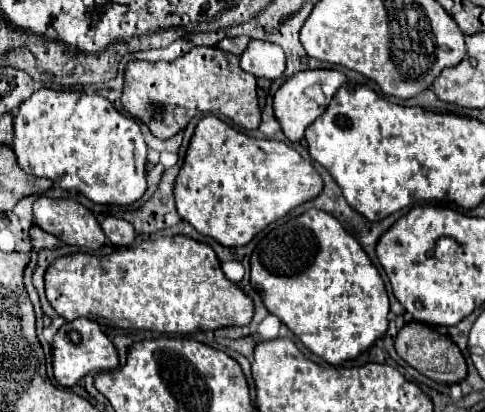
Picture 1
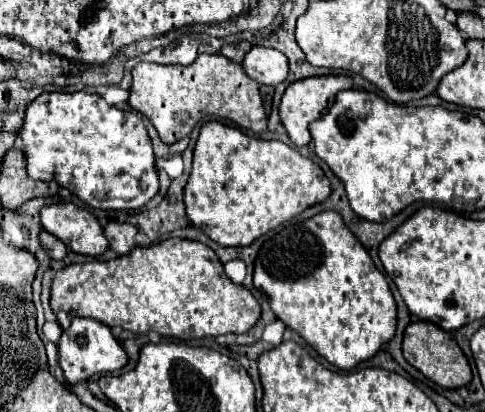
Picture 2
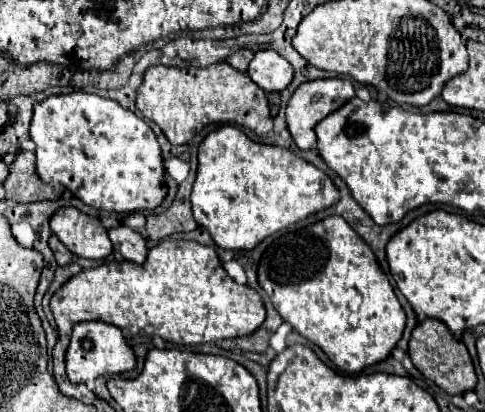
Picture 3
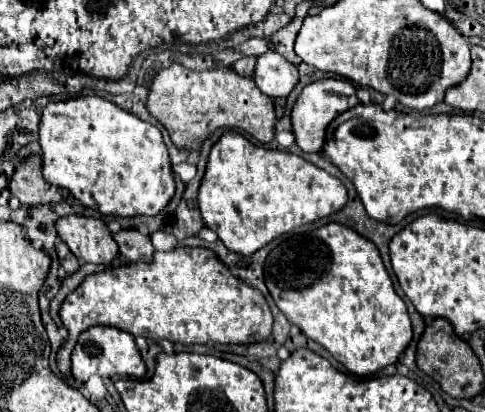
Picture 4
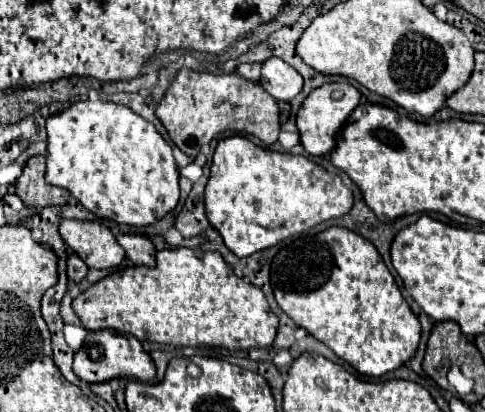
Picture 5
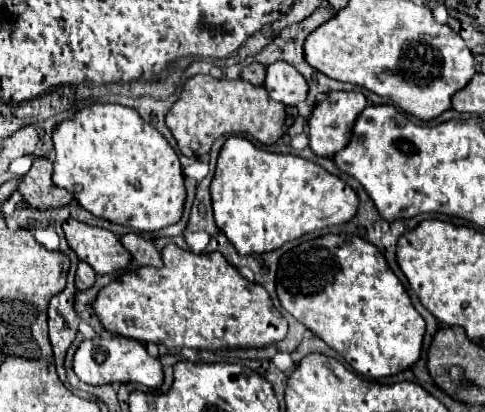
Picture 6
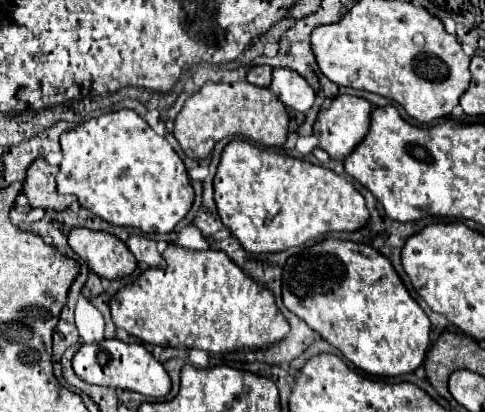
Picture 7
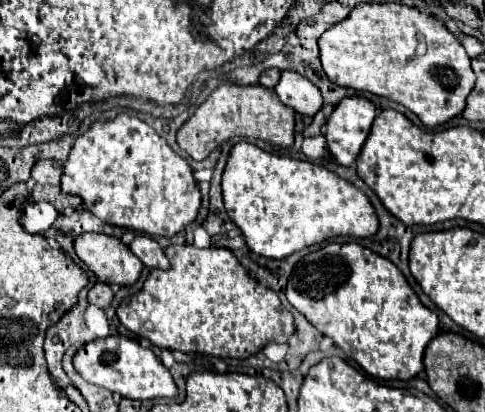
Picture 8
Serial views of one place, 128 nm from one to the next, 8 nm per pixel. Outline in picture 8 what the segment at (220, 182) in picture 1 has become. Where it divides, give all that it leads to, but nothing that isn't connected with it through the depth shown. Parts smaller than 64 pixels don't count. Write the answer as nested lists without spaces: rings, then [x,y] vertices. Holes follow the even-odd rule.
[[[238,142],[230,150],[222,176],[224,204],[242,230],[252,252],[282,260],[302,248],[336,236],[368,238],[378,232],[378,218],[368,196],[328,168],[268,154],[250,142]]]

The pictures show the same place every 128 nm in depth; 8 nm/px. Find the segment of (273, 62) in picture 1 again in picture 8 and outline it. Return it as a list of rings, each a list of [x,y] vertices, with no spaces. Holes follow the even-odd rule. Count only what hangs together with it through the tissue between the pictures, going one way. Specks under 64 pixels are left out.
[[[284,70],[280,76],[280,82],[274,90],[286,106],[294,108],[296,112],[300,112],[304,116],[314,116],[322,108],[320,90],[298,72]]]

